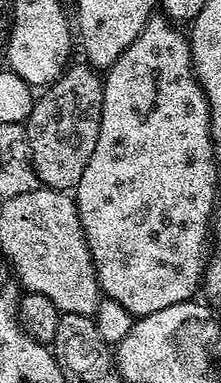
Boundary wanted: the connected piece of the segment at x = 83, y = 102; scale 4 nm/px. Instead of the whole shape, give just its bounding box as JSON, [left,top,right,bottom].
[26,61,104,191]

